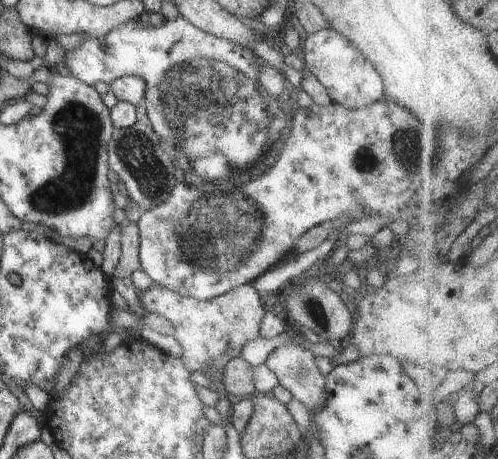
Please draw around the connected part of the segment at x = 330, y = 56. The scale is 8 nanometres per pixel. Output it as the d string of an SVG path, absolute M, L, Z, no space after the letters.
M329 27L307 35L304 52L306 67L325 86L333 102L349 109L357 109L385 99L383 76L354 43L344 35L338 34L333 28Z

